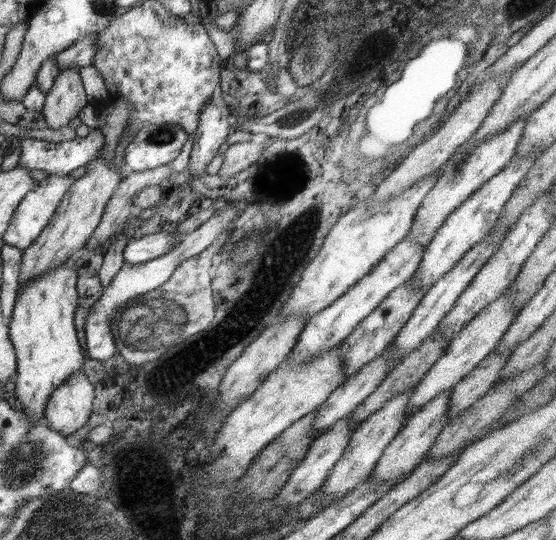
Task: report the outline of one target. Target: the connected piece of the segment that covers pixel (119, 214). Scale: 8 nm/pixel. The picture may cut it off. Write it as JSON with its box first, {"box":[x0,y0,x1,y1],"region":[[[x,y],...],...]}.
{"box":[86,166,173,249],"region":[[[158,166],[148,171],[129,171],[108,200],[100,224],[89,239],[86,249],[100,247],[110,236],[118,235],[126,227],[130,212],[134,209],[133,197],[151,185],[166,186],[173,174],[170,166]]]}

